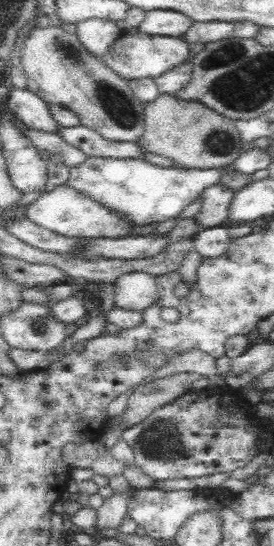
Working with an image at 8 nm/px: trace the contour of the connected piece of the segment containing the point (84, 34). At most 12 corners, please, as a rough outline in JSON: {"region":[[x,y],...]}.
{"region":[[88,18],[76,25],[84,48],[101,57],[124,32],[117,21]]}

